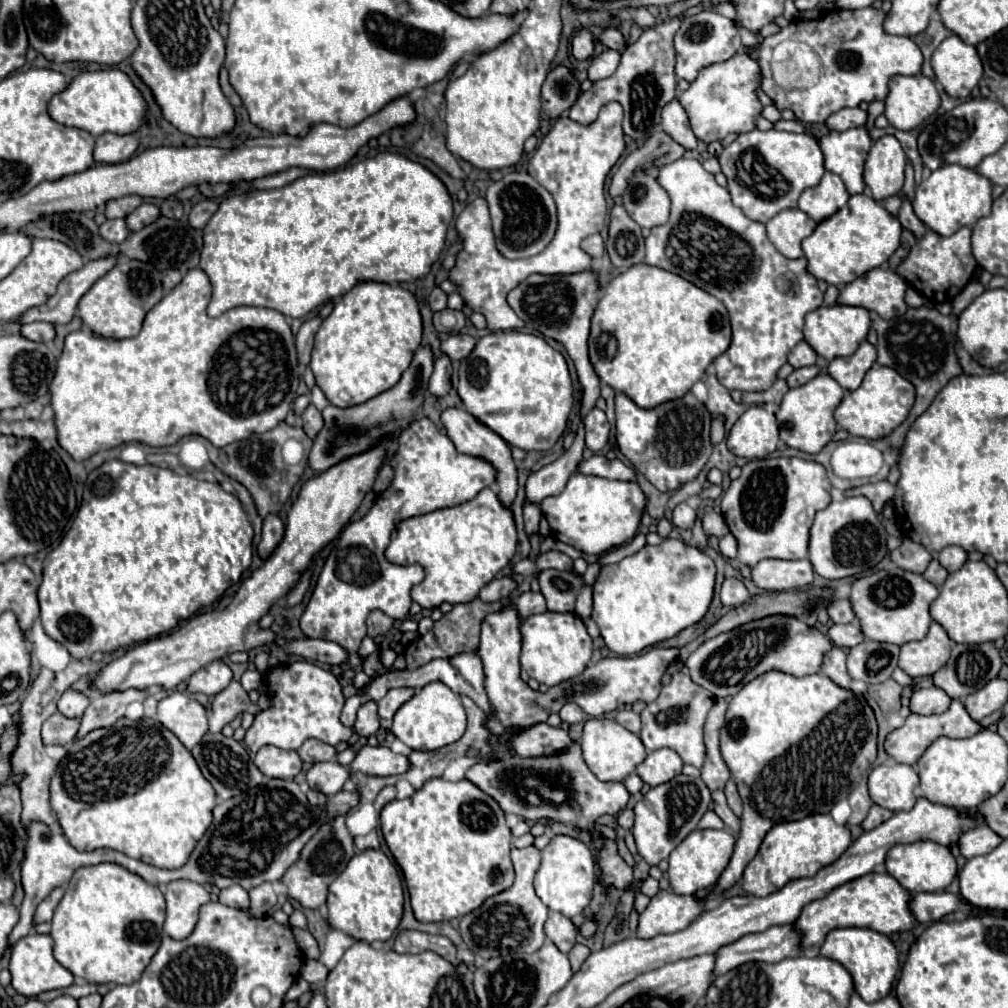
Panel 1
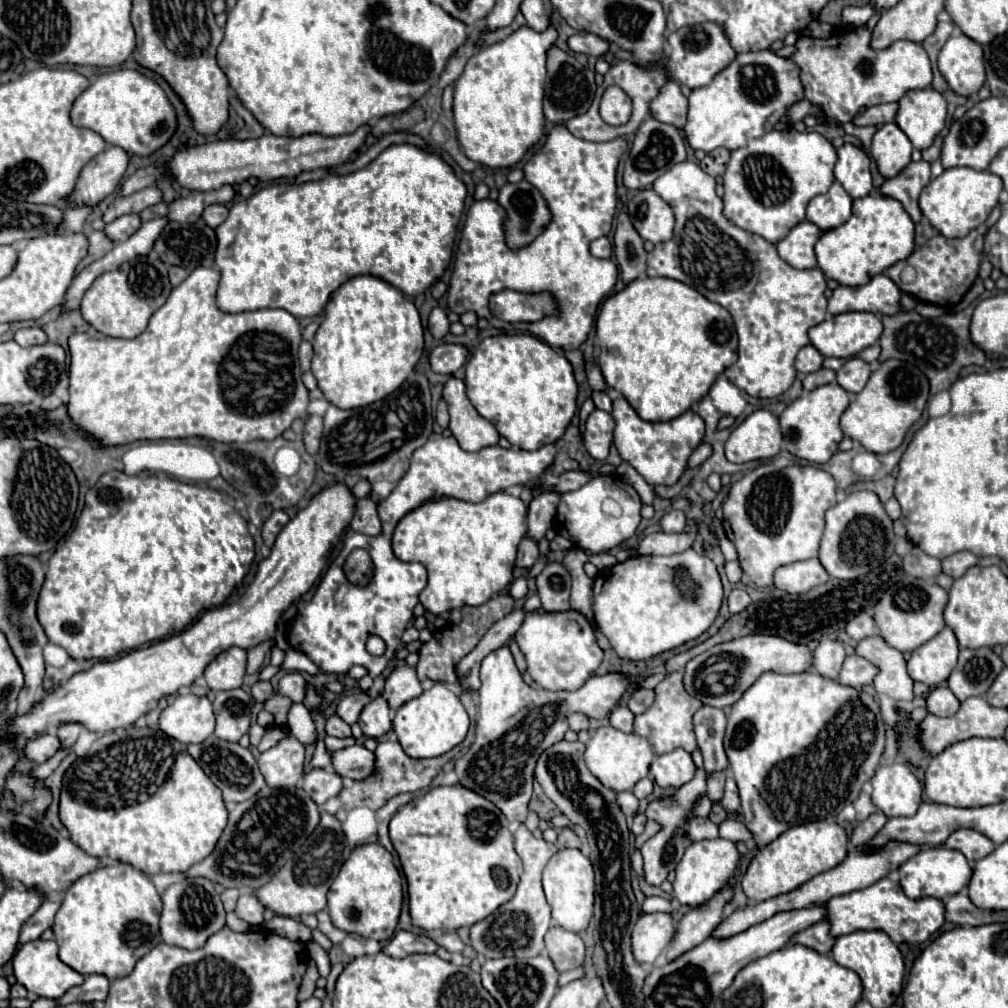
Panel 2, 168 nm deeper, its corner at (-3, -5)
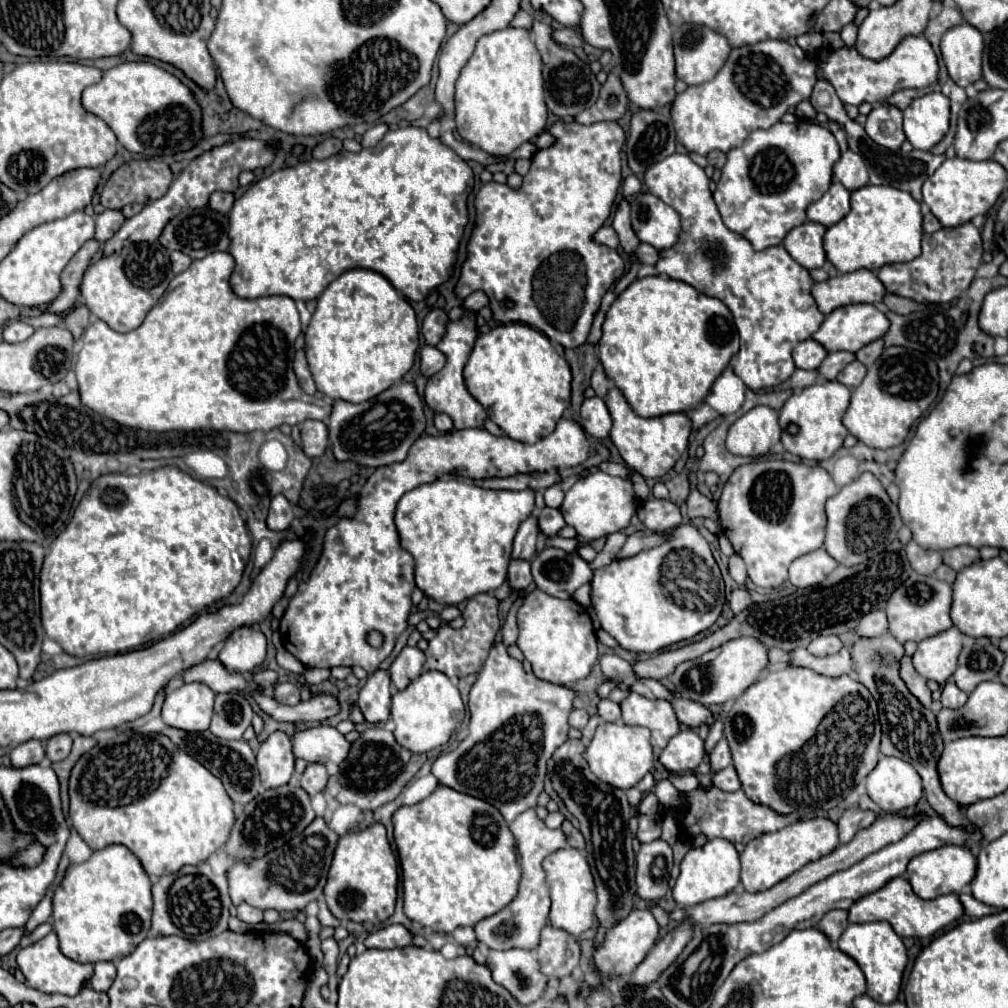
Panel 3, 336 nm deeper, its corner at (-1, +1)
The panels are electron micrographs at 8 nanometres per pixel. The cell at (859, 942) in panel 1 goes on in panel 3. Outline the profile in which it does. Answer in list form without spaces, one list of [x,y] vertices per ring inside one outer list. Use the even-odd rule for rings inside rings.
[[[869,922],[869,924],[849,924],[843,936],[839,938],[839,946],[845,954],[849,954],[863,970],[867,978],[867,994],[873,1000],[883,1004],[895,1002],[901,991],[903,970],[907,966],[907,950],[903,940],[895,934],[889,922]]]

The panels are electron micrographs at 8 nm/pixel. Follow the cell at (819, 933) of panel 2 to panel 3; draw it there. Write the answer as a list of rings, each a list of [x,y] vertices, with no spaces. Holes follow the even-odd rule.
[[[831,910],[823,916],[823,920],[817,924],[819,930],[823,930],[829,940],[835,944],[839,940],[839,936],[843,934],[843,930],[849,926],[849,920],[847,920],[847,910]]]

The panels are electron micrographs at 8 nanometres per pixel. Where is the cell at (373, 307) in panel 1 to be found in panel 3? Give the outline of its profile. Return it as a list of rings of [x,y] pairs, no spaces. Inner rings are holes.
[[[347,270],[335,278],[325,292],[317,298],[317,308],[305,330],[305,356],[309,370],[317,384],[317,390],[333,400],[347,402],[367,402],[383,390],[387,390],[395,380],[403,378],[413,362],[419,348],[419,328],[415,310],[401,296],[391,282],[373,270]]]

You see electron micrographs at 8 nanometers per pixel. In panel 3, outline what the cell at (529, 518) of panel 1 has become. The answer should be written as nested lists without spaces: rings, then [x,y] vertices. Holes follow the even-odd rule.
[[[511,560],[509,564],[509,586],[515,592],[525,590],[533,582],[531,564],[527,560]]]

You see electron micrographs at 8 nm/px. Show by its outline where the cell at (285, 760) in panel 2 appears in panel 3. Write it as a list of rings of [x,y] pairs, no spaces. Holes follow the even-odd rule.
[[[273,732],[257,752],[257,768],[265,788],[273,790],[285,786],[293,774],[295,758],[291,756],[289,736],[283,732]]]

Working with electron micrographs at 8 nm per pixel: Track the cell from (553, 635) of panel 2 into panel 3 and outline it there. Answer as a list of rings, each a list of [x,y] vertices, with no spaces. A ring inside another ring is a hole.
[[[533,590],[525,596],[517,610],[519,638],[517,646],[533,666],[533,674],[553,684],[573,684],[585,678],[597,662],[597,638],[589,614],[573,598],[553,598],[541,590]]]

